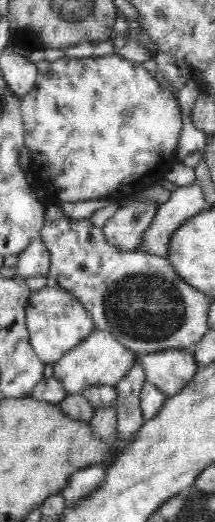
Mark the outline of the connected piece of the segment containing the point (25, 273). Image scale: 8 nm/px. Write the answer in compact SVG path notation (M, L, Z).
M40 236L32 239L32 242L21 251L16 264L16 275L20 278L46 276L49 273L50 258L48 247Z

